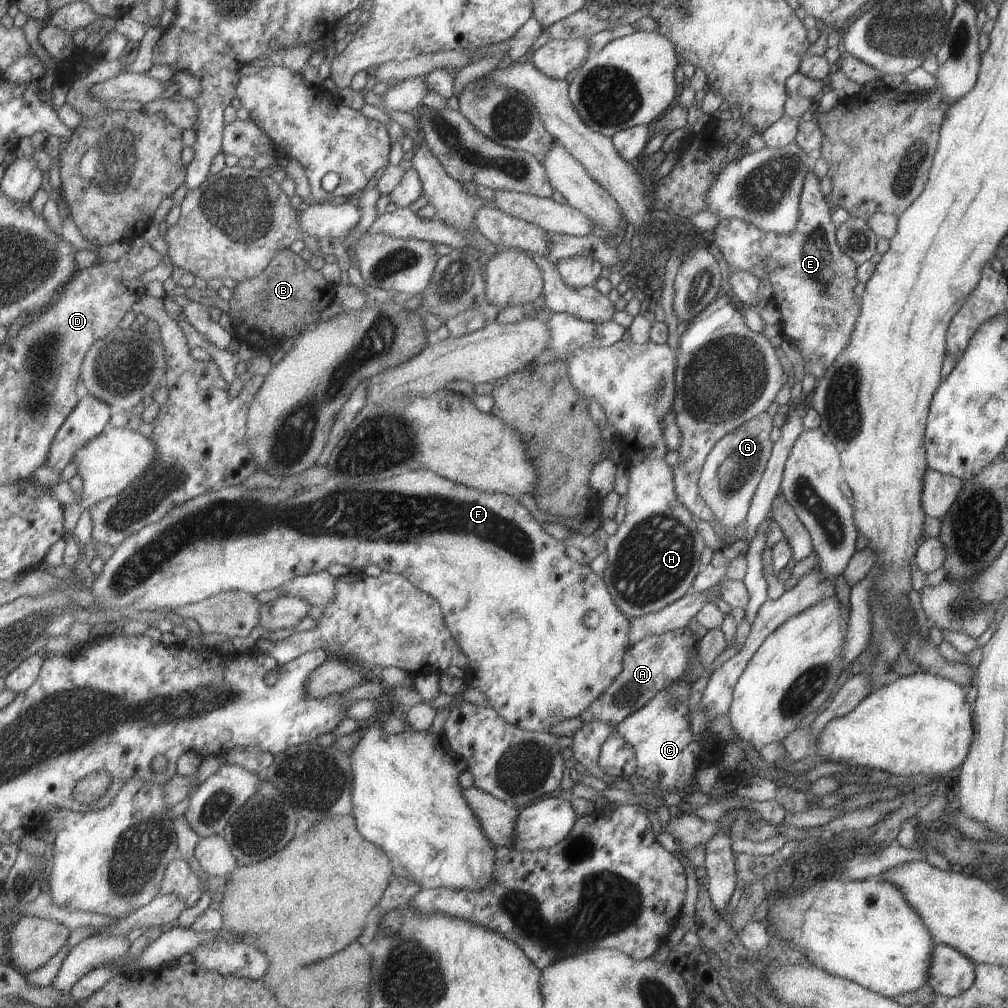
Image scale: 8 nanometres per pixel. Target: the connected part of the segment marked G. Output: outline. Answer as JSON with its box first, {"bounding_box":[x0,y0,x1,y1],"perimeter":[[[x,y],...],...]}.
{"bounding_box":[698,411,772,527],"perimeter":[[[763,411],[724,434],[713,445],[705,457],[698,480],[698,493],[709,508],[709,519],[719,521],[726,527],[735,527],[744,520],[772,451],[769,439],[771,428],[772,417]]]}

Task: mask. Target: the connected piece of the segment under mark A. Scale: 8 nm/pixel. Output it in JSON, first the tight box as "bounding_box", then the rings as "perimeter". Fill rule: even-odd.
{"bounding_box":[579,627,699,725],"perimeter":[[[679,627],[636,642],[624,652],[621,670],[617,676],[591,701],[588,708],[580,712],[579,718],[583,723],[591,720],[614,725],[641,708],[658,690],[669,687],[672,682],[683,681],[691,684],[683,680],[683,674],[687,664],[687,651],[689,648],[696,651],[697,640],[699,639],[691,636],[687,627]]]}

